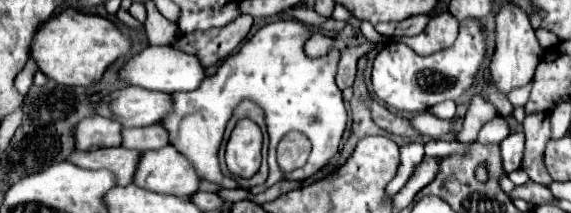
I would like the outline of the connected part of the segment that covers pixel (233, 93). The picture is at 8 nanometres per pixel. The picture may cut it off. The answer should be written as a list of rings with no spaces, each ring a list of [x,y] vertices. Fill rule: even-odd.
[[[284,19],[266,23],[240,47],[236,55],[230,55],[220,65],[216,75],[204,79],[198,89],[188,93],[174,93],[174,111],[162,121],[162,125],[170,133],[170,145],[174,145],[194,163],[202,179],[224,185],[228,189],[238,187],[234,179],[222,175],[216,153],[222,143],[224,121],[230,119],[234,105],[238,105],[242,99],[252,99],[264,109],[268,133],[272,135],[272,155],[268,155],[268,181],[264,185],[250,187],[250,193],[262,193],[284,179],[284,171],[276,163],[276,145],[290,131],[304,133],[312,143],[312,153],[306,165],[286,173],[286,179],[290,181],[304,181],[312,177],[338,153],[338,143],[346,127],[346,107],[334,83],[338,51],[330,51],[320,59],[310,59],[302,49],[308,37],[310,29],[300,21]]]

